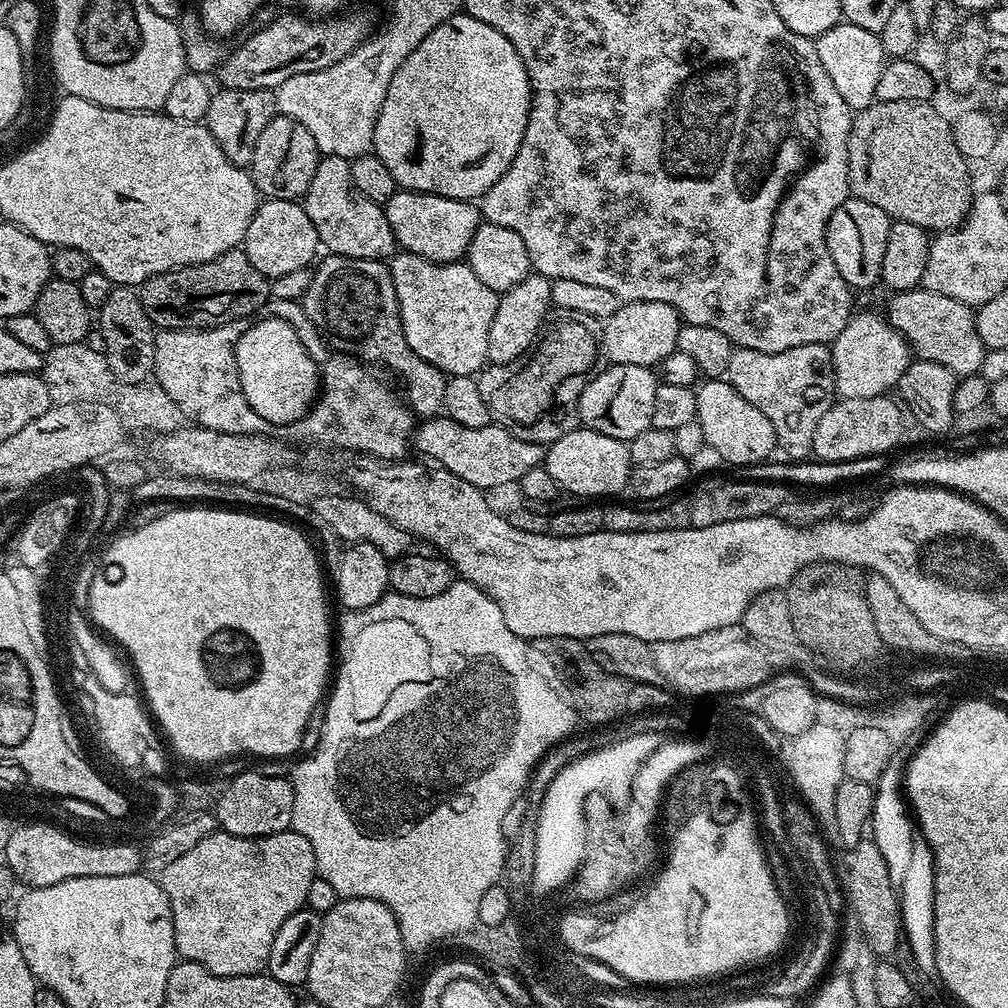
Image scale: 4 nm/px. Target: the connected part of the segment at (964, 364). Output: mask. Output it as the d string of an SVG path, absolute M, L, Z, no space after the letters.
M922 286L908 292L892 292L889 297L888 324L904 335L909 349L919 359L938 362L938 366L946 366L958 378L979 373L986 349L982 338L978 338L973 305L946 298L946 294L934 294Z

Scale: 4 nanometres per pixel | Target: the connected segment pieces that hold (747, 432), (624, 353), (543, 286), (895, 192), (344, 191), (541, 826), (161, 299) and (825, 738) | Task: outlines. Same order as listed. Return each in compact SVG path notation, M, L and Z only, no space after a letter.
M708 378L696 388L696 422L702 428L704 443L712 447L728 464L760 464L773 451L777 451L774 426L766 419L766 414L755 406L750 406L738 390L724 378Z
M634 300L621 303L620 309L610 319L603 321L603 355L614 364L643 368L658 366L669 354L677 351L678 330L681 326L679 314L674 310L674 306L666 306L666 302Z
M529 274L522 278L522 282L518 282L518 286L502 293L494 310L494 322L490 322L490 338L486 338L488 364L503 366L529 352L553 307L552 281L547 276Z
M919 100L918 102L873 102L869 108L859 109L852 121L852 129L848 139L848 187L855 199L870 202L870 206L878 206L878 210L885 212L892 220L914 222L914 226L925 229L932 234L939 234L950 232L963 223L971 210L974 193L969 175L969 161L964 158L962 153L959 152L958 146L955 145L949 117L944 117L934 105L935 103L927 100Z
M321 155L318 170L314 170L314 182L310 182L302 203L310 222L314 222L321 245L325 249L328 247L331 255L381 262L396 255L396 235L390 230L383 207L370 202L370 198L354 186L354 178L350 178L350 161L346 158Z
M656 732L634 734L634 738L616 742L614 746L587 752L582 758L570 762L570 766L566 766L557 774L554 782L550 782L546 790L546 798L538 806L536 818L534 860L538 860L539 886L560 883L569 876L569 872L572 872L580 858L582 843L580 800L585 801L586 794L593 792L592 788L608 785L628 788L637 770L660 748L656 744Z
M239 247L231 248L226 254L218 254L218 258L210 262L188 264L185 268L175 268L169 272L154 274L145 284L139 285L138 291L146 314L152 319L157 329L197 329L212 328L234 319L255 317L260 307L270 299L269 283L269 277L263 276L254 266L254 262L250 262L243 247Z
M814 723L797 736L791 737L787 745L788 758L793 778L791 783L796 786L799 799L807 805L813 818L821 829L835 829L834 797L838 794L838 786L846 779L843 758L846 753L845 733L833 727Z

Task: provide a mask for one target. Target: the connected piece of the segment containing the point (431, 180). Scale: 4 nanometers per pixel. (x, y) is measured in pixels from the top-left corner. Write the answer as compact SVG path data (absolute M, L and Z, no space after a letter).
M457 14L442 26L430 30L422 42L418 42L418 50L398 66L394 78L390 78L390 90L386 90L386 98L378 110L378 122L374 126L374 138L372 139L372 148L374 155L382 158L386 162L386 170L394 174L397 185L401 189L410 192L433 192L435 196L445 196L455 200L467 200L469 202L479 201L510 170L510 162L514 162L514 154L518 154L518 146L522 146L522 134L526 134L526 122L532 109L532 87L526 74L526 66L518 54L518 50L494 26L486 26L486 22L478 22L478 18L467 14Z

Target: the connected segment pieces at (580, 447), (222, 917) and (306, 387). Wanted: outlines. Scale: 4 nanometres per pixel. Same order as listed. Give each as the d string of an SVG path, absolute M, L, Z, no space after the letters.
M578 426L570 434L558 438L547 445L543 467L550 470L554 482L560 484L565 493L573 492L576 496L612 496L615 492L624 492L628 487L628 475L632 473L633 463L629 445L618 438L610 438L606 434L598 434L592 428Z
M218 830L214 834L210 834L210 838L202 838L202 842L198 842L198 846L194 846L187 854L182 854L182 858L170 862L170 866L166 866L166 870L158 873L160 889L170 902L177 957L189 964L202 966L215 976L254 976L263 973L268 967L270 946L274 943L274 934L278 934L282 922L286 922L286 918L290 918L290 914L294 914L299 908L307 905L306 890L310 890L310 882L317 879L317 876L316 859L314 858L314 850L310 850L310 842L306 842L306 838L302 834L291 830L258 838L238 838L234 834Z
M260 318L253 321L235 347L235 358L240 376L241 392L248 404L260 418L273 424L273 427L291 426L303 419L313 407L320 389L319 365L311 357L311 351L298 338L297 332L284 319Z

